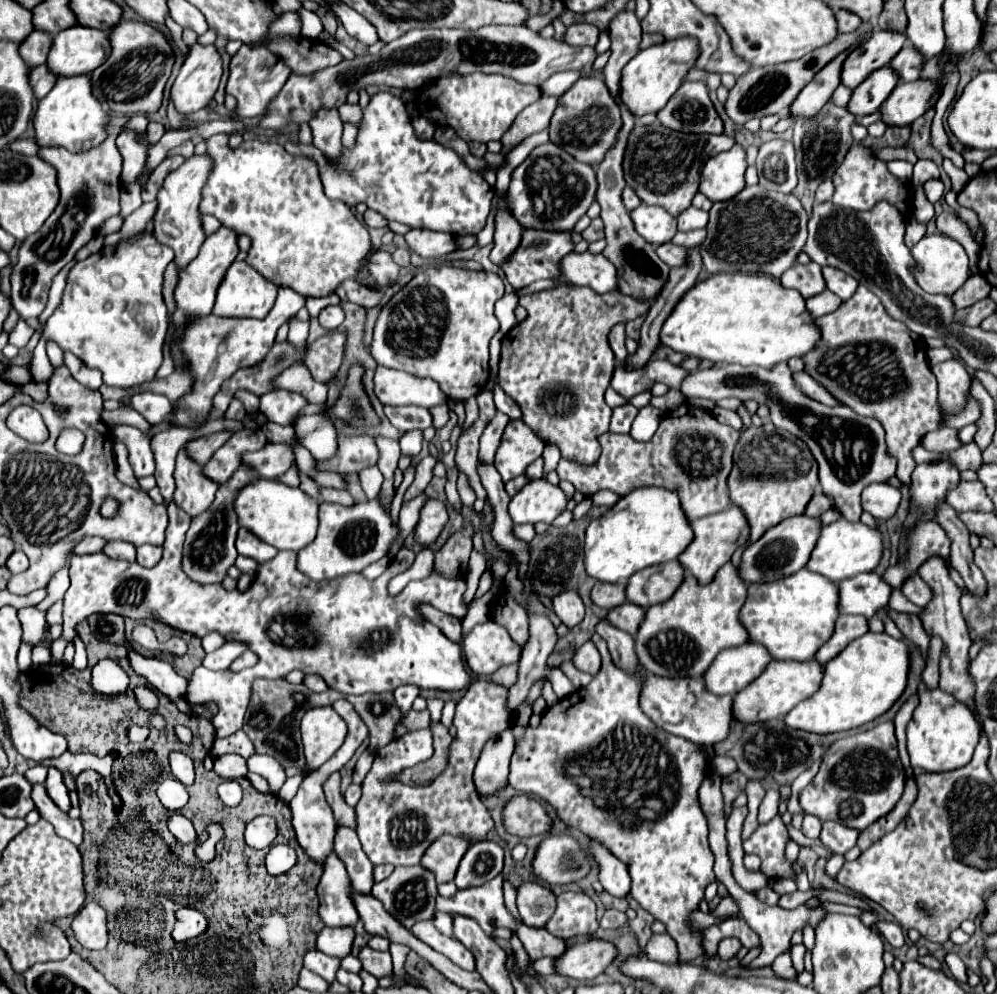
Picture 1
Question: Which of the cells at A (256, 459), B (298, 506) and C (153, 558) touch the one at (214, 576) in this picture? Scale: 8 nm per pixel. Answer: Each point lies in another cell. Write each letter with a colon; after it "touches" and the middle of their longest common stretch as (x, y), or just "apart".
A: touches (251, 469)
B: touches (234, 499)
C: apart

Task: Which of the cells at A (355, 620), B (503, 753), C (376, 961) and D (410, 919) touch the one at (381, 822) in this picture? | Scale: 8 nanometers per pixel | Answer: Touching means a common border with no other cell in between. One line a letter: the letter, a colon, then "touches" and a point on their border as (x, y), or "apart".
A: touches (490, 682)
B: touches (479, 756)
C: apart
D: touches (406, 866)

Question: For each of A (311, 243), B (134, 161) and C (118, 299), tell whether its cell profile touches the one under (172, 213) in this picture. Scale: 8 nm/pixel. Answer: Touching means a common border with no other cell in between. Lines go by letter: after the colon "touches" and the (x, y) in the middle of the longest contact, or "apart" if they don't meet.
A: touches (206, 182)
B: apart
C: touches (164, 244)

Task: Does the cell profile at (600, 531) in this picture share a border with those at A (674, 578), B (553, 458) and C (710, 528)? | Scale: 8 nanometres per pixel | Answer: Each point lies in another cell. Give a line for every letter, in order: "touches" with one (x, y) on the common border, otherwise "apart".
A: touches (651, 565)
B: apart
C: touches (691, 542)

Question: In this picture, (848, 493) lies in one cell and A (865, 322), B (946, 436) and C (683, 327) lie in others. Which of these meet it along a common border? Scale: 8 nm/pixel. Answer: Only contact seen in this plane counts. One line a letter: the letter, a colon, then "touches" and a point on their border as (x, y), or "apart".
A: touches (882, 428)
B: apart
C: touches (755, 365)

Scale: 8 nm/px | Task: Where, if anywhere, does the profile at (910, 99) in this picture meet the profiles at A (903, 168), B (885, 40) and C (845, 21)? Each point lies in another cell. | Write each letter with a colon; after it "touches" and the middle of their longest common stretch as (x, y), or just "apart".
A: apart
B: apart
C: apart

